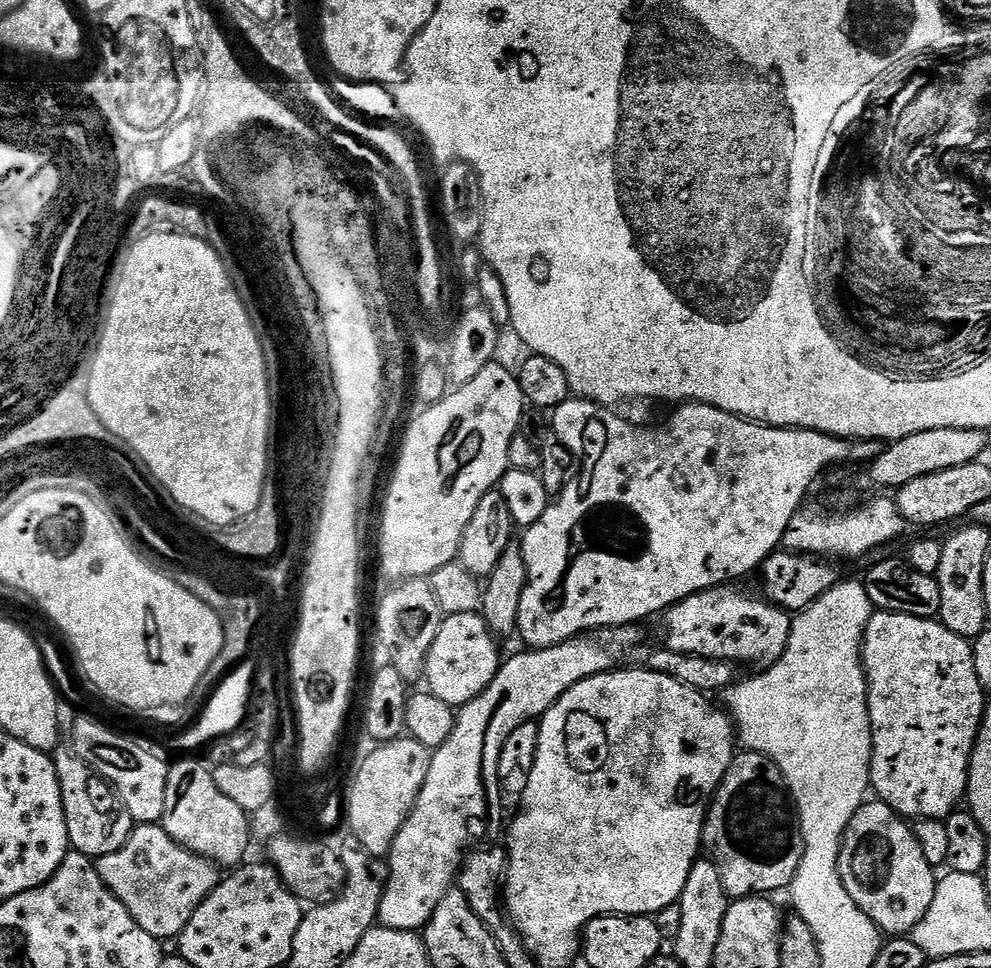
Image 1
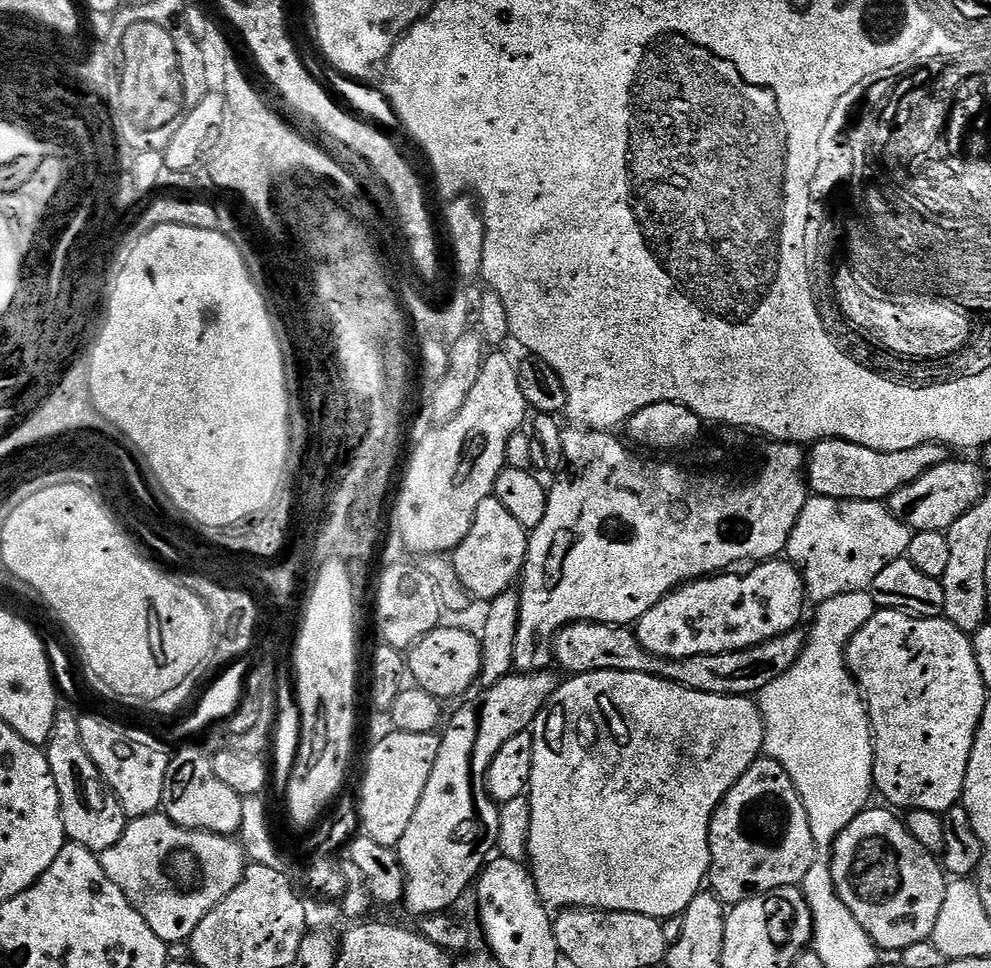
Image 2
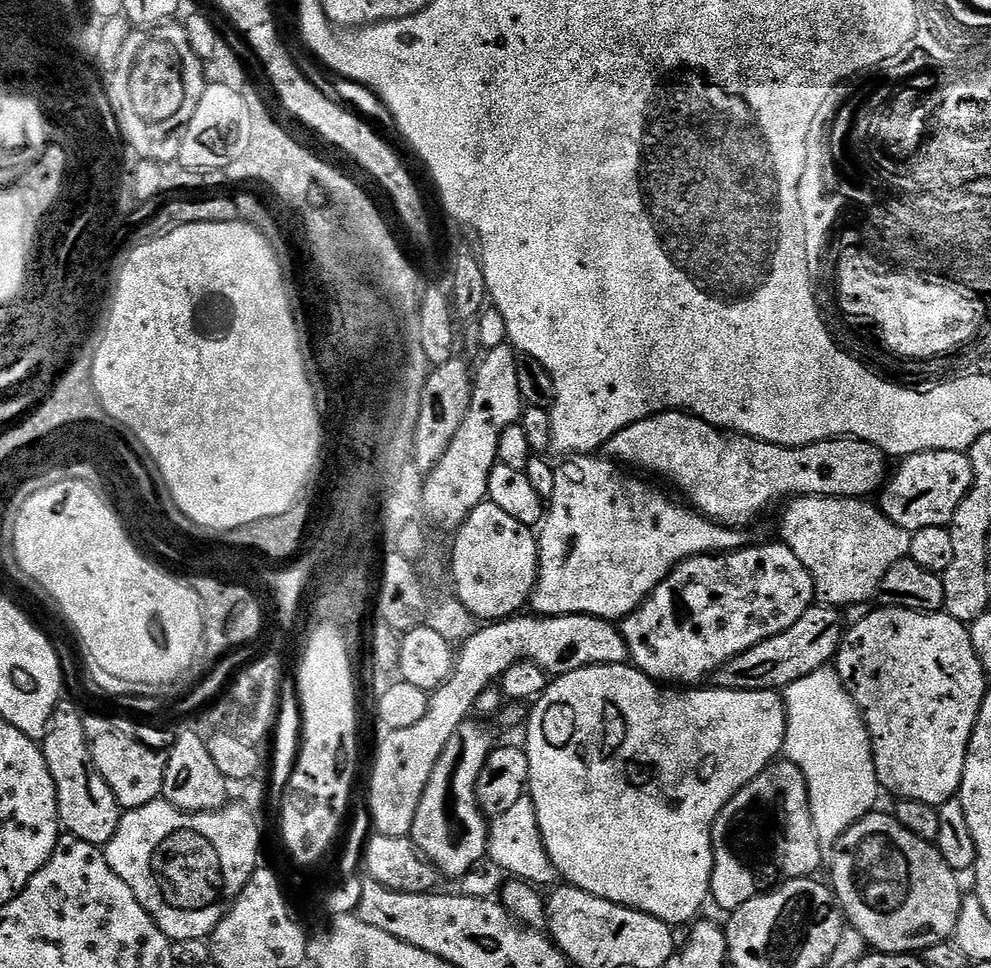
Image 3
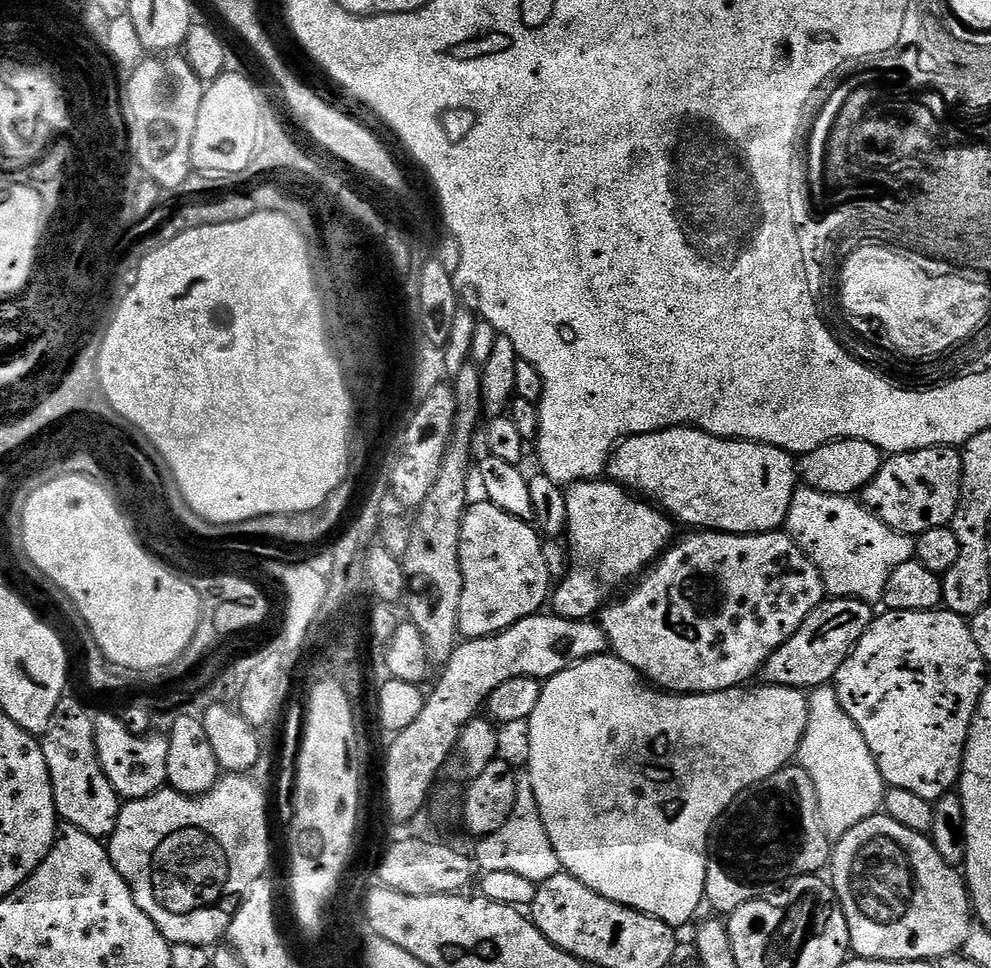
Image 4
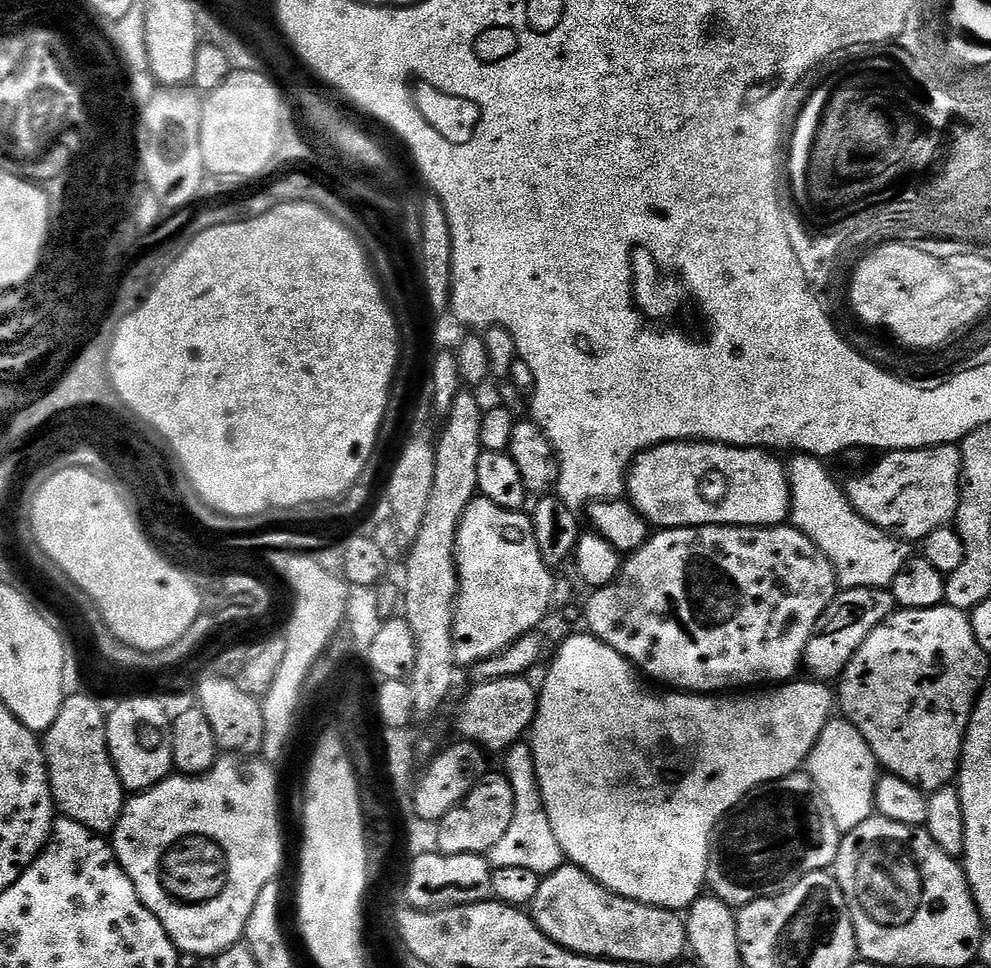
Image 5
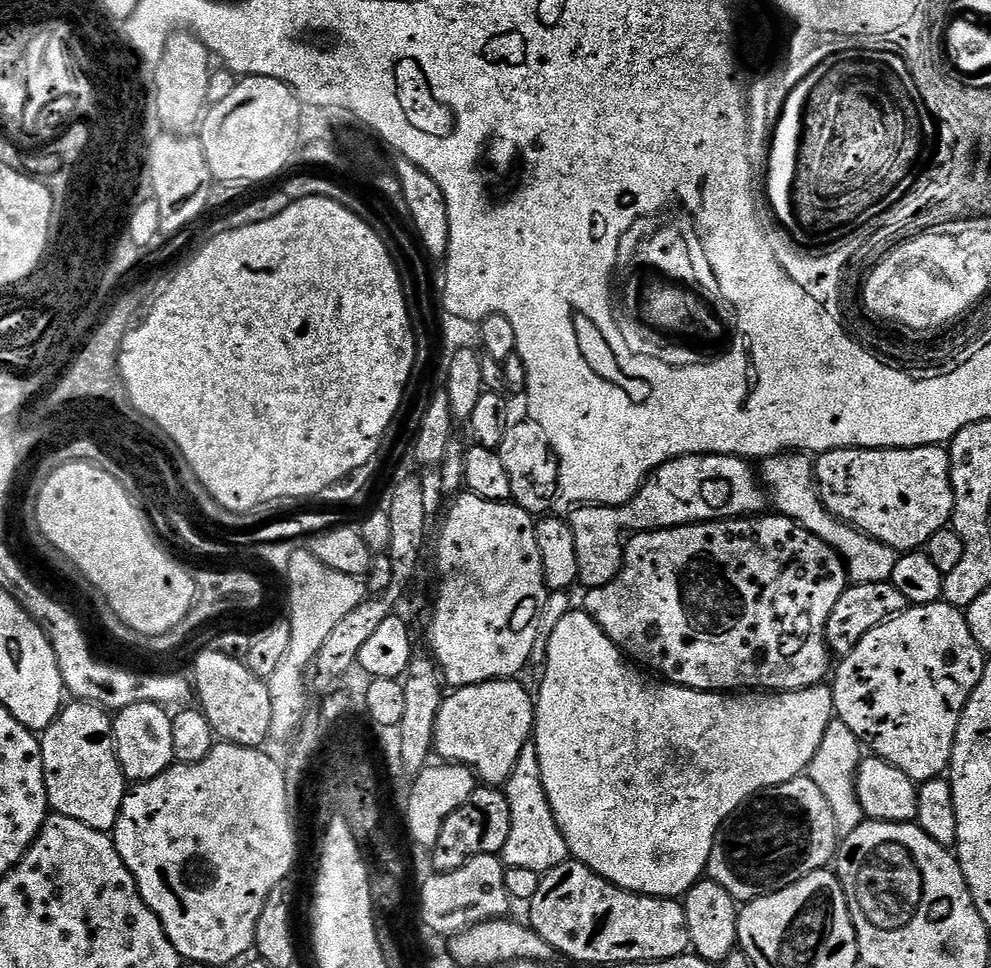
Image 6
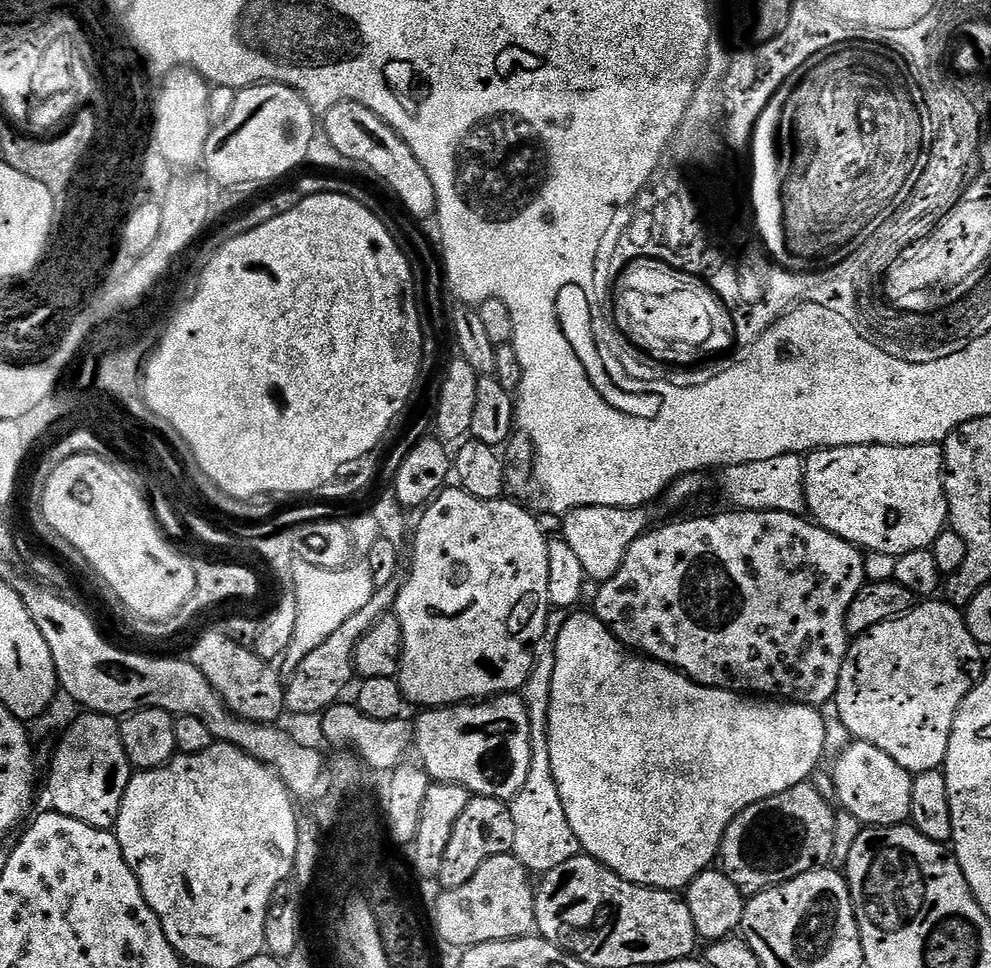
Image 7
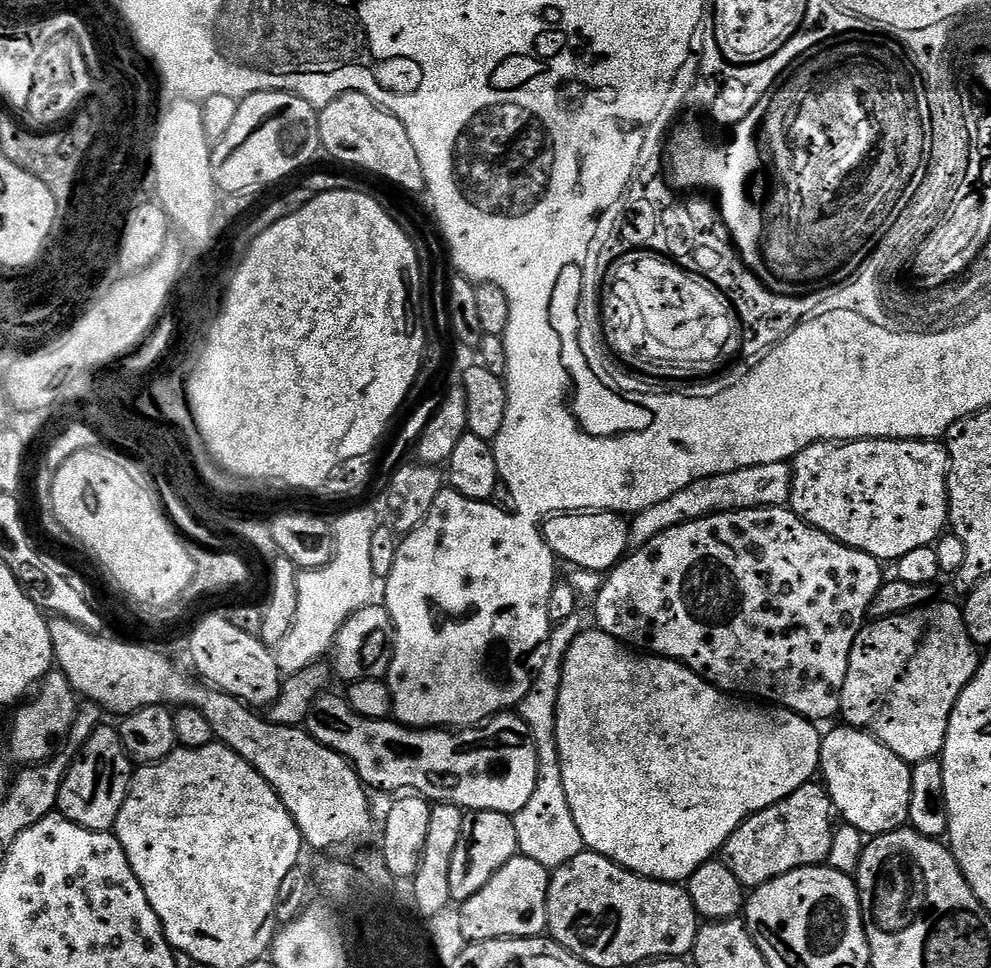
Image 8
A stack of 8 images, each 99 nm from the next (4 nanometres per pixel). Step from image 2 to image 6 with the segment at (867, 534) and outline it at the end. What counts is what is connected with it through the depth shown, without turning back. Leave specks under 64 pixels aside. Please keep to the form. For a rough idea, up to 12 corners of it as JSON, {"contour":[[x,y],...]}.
{"contour":[[811,455],[758,472],[779,515],[844,559],[852,584],[887,584],[897,553],[822,502]]}

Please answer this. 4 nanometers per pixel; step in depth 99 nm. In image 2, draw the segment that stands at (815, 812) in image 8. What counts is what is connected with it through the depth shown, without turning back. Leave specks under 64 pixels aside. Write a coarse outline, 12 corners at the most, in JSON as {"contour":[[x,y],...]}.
{"contour":[[755,760],[710,822],[710,888],[726,906],[803,885],[806,806]]}

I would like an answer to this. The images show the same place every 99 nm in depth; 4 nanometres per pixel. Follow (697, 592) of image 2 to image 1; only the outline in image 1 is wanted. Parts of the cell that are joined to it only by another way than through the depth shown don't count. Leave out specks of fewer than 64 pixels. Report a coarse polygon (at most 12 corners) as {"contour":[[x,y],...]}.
{"contour":[[732,586],[663,613],[666,646],[760,670],[793,617]]}

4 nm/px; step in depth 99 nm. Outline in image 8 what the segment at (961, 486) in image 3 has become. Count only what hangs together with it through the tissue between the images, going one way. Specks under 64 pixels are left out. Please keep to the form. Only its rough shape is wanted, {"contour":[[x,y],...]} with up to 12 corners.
{"contour":[[936,440],[811,444],[791,511],[881,562],[948,524]]}

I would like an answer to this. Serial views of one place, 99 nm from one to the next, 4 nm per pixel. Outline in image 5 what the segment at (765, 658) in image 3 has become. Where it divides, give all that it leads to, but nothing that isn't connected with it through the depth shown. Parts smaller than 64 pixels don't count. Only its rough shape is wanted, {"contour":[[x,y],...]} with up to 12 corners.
{"contour":[[887,588],[837,591],[806,642],[803,671],[839,681],[897,608]]}

